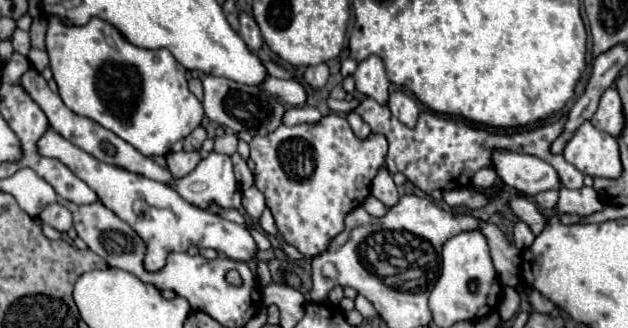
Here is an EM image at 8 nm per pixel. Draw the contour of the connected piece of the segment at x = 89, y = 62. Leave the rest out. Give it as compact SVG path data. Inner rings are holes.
M57 16L47 18L47 54L51 60L53 78L59 86L59 96L65 106L81 116L89 116L91 120L99 122L101 126L109 128L133 148L137 148L143 156L165 156L171 152L171 146L177 140L183 140L191 134L203 118L203 106L193 96L187 86L187 70L173 58L167 48L153 50L153 64L151 64L151 50L137 48L127 40L121 40L119 34L111 34L115 30L109 22L101 18L91 18L85 26L67 26Z

